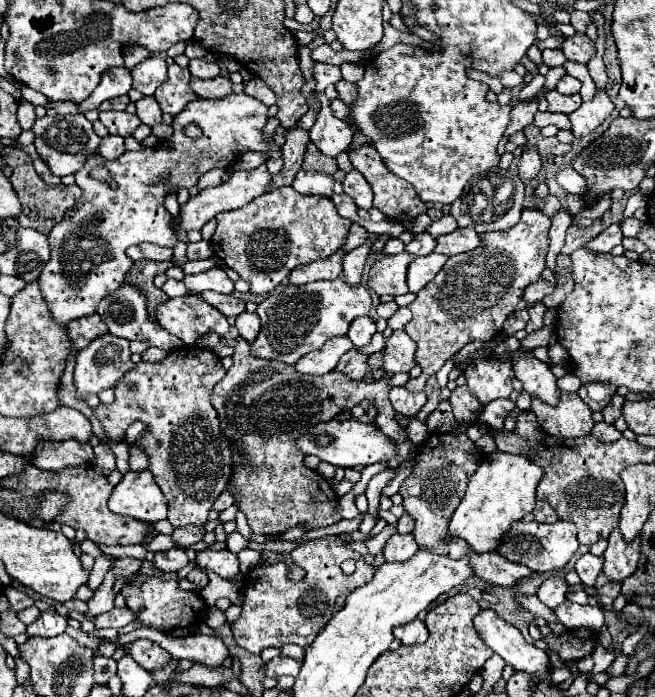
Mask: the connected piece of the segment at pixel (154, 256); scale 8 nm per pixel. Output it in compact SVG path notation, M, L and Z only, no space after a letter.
M143 242L143 244L137 244L137 246L131 246L127 250L127 256L131 260L173 260L173 250L171 248L163 248L163 246L157 246L157 244L149 244L149 242Z

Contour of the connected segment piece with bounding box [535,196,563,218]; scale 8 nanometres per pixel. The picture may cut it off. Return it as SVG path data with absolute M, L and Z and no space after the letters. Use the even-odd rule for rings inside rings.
M549 196L545 202L539 202L539 200L535 198L535 202L537 202L537 208L539 208L539 210L543 210L543 214L545 214L545 216L549 216L549 218L551 218L551 216L553 216L561 206L563 206L555 196Z

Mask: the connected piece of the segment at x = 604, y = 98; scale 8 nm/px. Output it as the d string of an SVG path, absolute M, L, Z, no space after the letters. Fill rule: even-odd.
M597 90L595 96L593 96L593 100L583 102L577 112L569 114L569 120L571 120L571 124L573 124L571 132L573 132L575 136L583 136L583 134L593 132L593 130L613 112L613 108L615 108L615 106L613 106L613 102L609 100L607 92L605 92L605 90Z

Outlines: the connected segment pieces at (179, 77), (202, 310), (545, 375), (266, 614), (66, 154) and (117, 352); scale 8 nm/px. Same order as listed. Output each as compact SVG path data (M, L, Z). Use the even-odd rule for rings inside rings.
M177 64L169 66L167 80L155 90L155 98L163 112L177 116L179 112L185 110L189 102L197 100L197 94L193 94L193 90L189 88L189 82L191 74L187 68L181 68Z
M193 294L171 298L161 304L157 308L157 322L185 344L195 344L197 338L209 332L223 336L229 330L227 318Z
M519 350L511 362L515 378L523 384L523 390L529 392L531 398L539 398L549 406L557 406L561 390L557 388L557 378L553 376L549 364L533 358L525 350Z
M325 536L299 544L293 552L293 562L307 572L299 582L287 576L287 564L279 562L273 566L255 566L245 576L245 602L241 616L231 624L237 644L251 654L261 654L265 648L281 648L285 644L297 644L301 648L309 646L311 632L321 630L325 622L341 610L345 598L357 588L369 582L375 570L363 560L361 554L349 550L339 536ZM353 558L357 570L353 574L343 574L341 562Z
M57 114L53 118L51 116L37 118L33 124L33 132L35 132L33 144L55 176L67 176L81 170L81 166L85 166L85 162L97 152L97 146L101 142L101 138L93 132L91 122L83 114L67 114L67 116Z
M103 334L101 338L93 340L89 348L79 350L77 354L77 364L75 364L75 390L77 398L85 400L89 394L99 394L101 390L115 388L117 382L135 366L131 362L131 352L129 352L129 340L117 338L113 334Z

